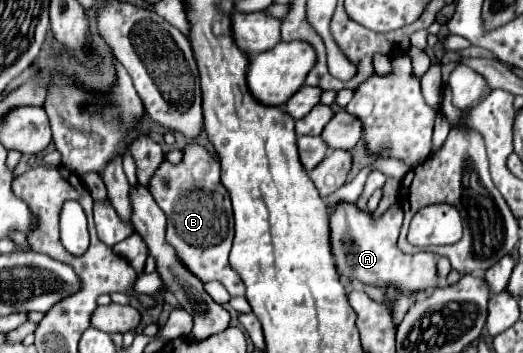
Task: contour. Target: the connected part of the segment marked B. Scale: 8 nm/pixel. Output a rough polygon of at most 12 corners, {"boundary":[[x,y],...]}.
{"boundary":[[188,141],[160,163],[148,191],[166,241],[202,283],[232,297],[230,195],[218,159]]}

